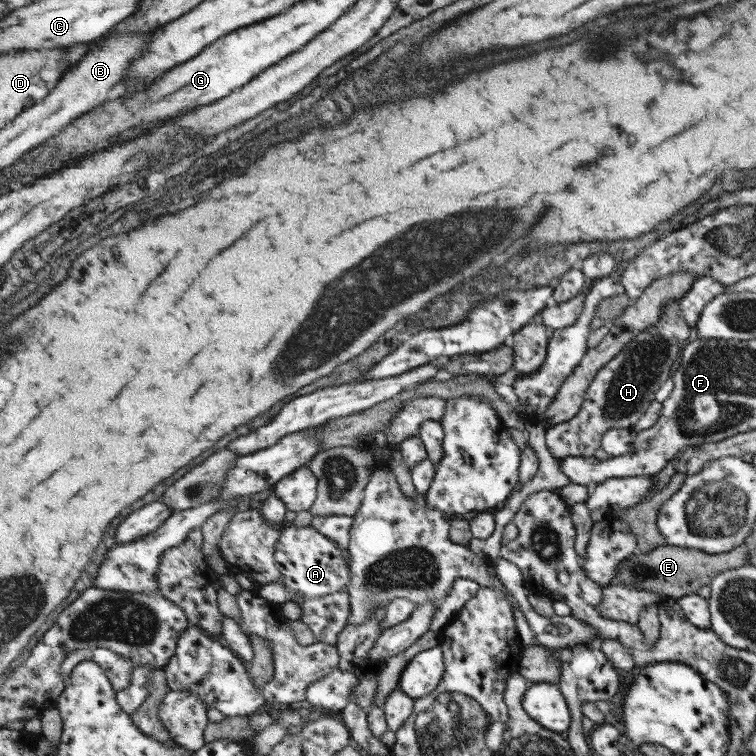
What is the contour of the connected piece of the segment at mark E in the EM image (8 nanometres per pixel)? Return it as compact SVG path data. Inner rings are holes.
M745 544L739 545L729 552L715 555L695 549L661 545L643 553L633 552L633 555L623 559L617 567L617 576L613 577L611 585L617 582L623 586L629 586L629 588L649 589L677 600L682 596L695 594L701 585L709 584L711 578L719 572L744 565L747 563L747 557L749 557L749 547Z

